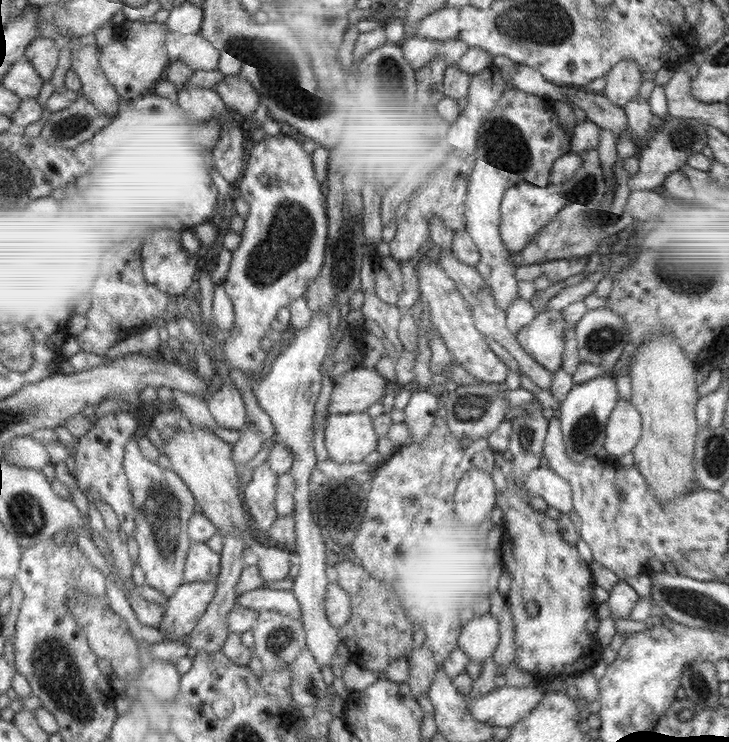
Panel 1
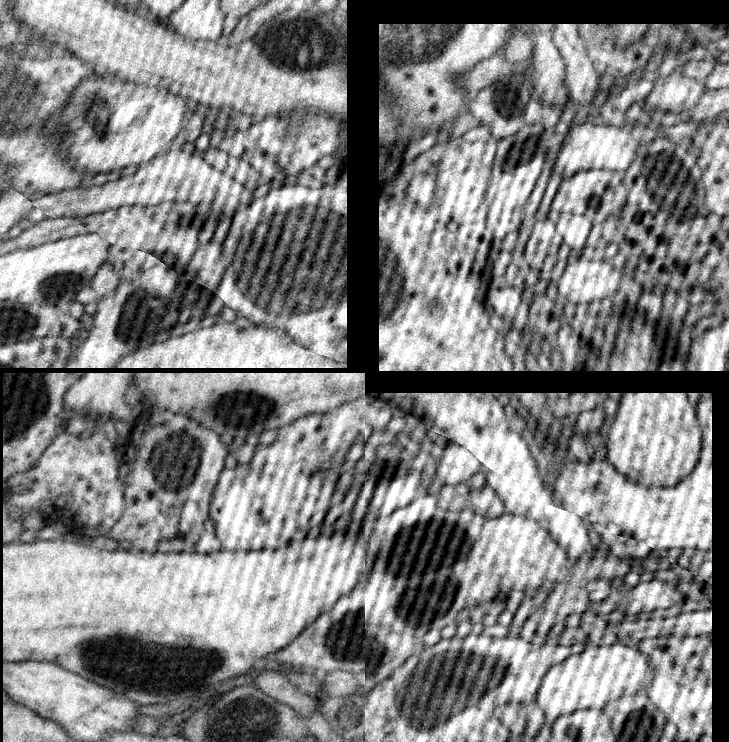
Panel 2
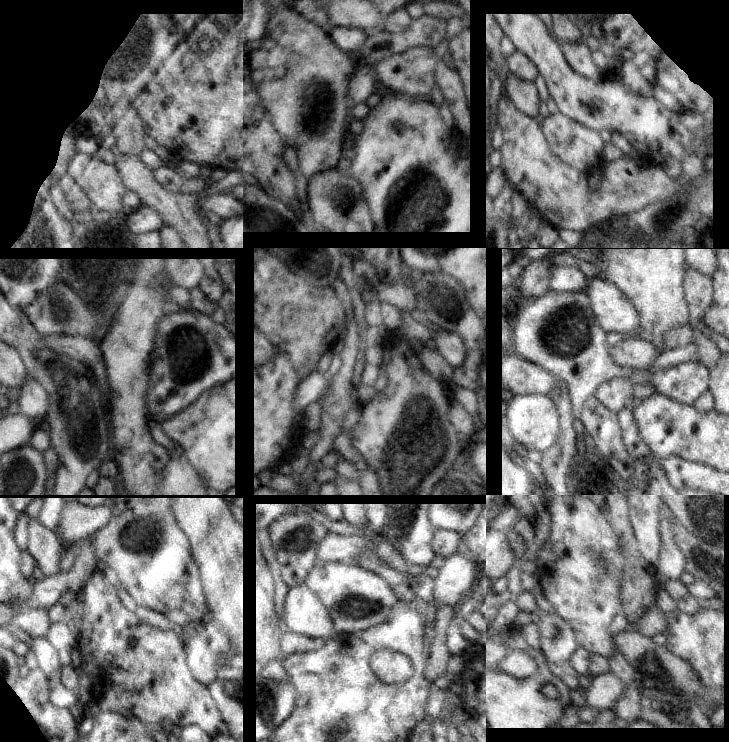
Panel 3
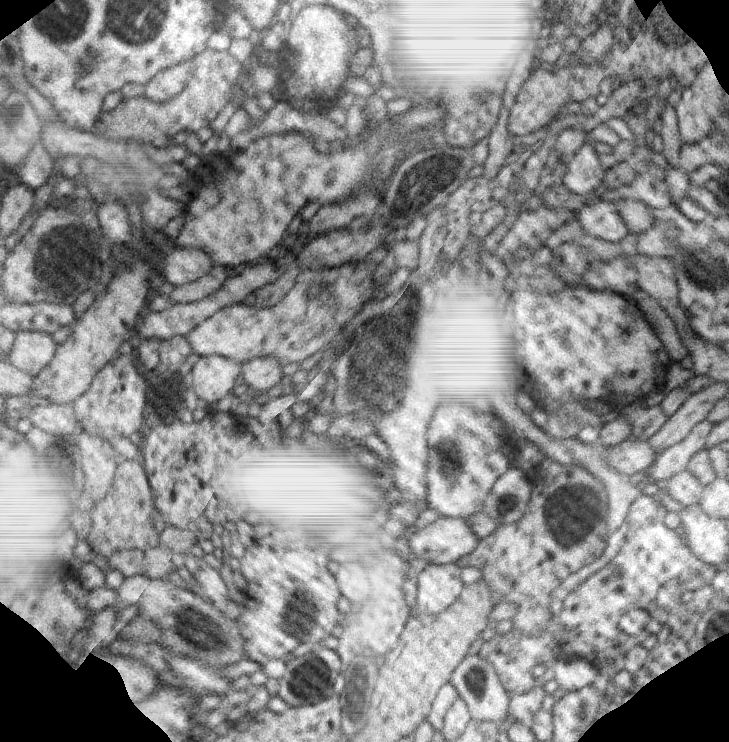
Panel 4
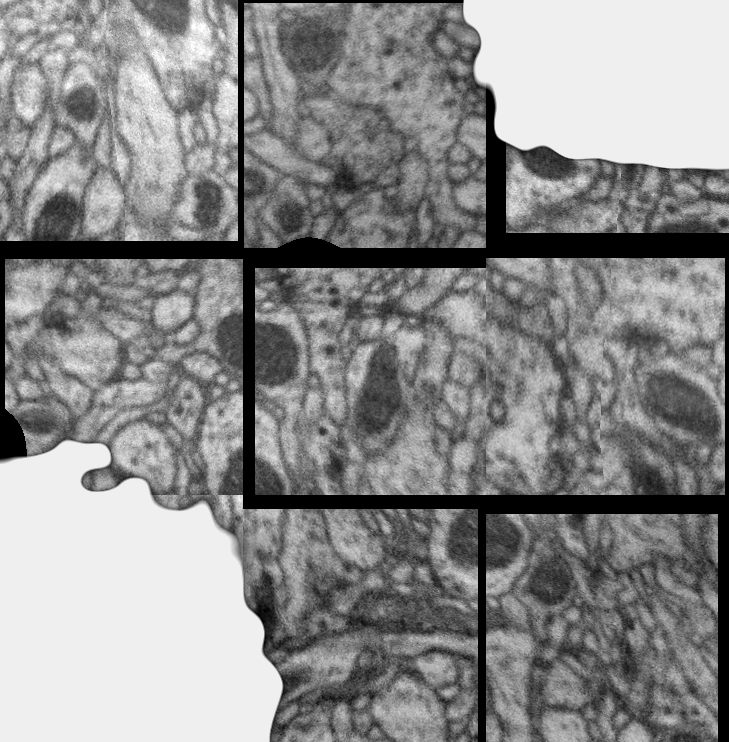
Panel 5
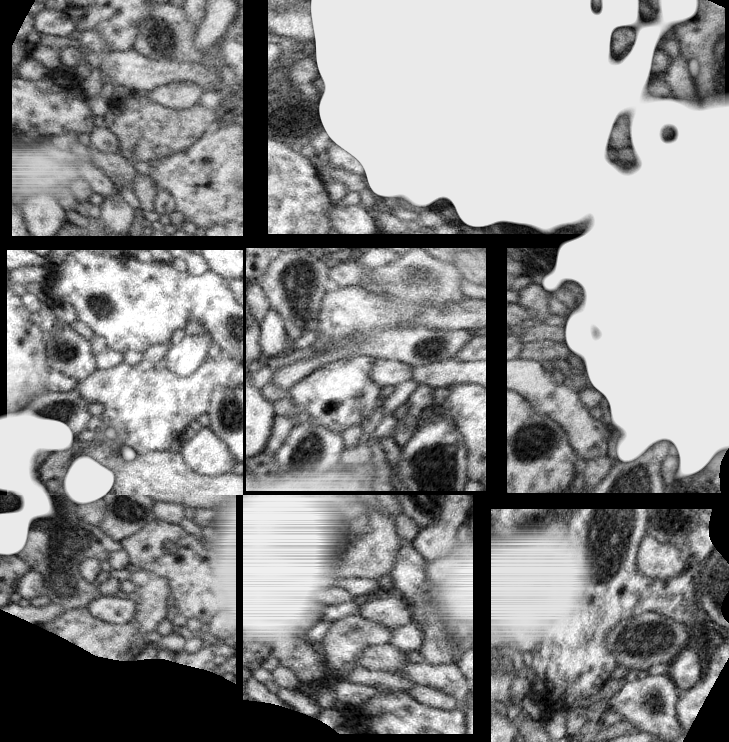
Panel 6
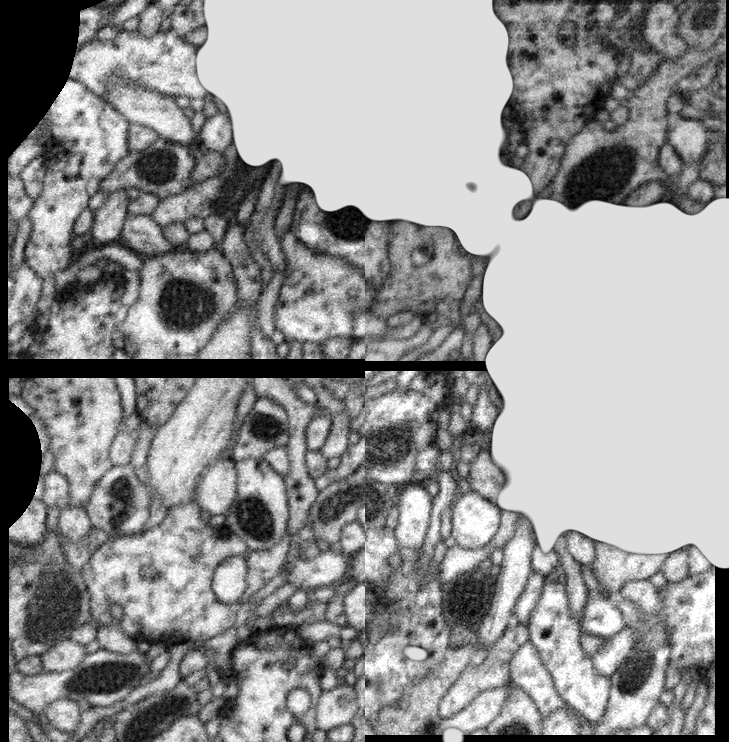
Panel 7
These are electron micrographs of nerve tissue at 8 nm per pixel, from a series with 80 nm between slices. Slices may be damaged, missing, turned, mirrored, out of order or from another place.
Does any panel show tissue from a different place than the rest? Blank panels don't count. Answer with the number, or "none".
2

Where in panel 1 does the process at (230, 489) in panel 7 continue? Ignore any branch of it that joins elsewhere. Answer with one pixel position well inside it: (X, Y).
(623, 431)

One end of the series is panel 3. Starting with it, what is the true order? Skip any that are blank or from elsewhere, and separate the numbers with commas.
3, 7, 5, 1, 6, 4

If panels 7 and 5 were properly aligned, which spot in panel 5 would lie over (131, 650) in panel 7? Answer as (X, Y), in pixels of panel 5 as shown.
(672, 366)

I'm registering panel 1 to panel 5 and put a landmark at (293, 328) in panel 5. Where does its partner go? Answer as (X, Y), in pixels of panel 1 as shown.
(289, 44)

